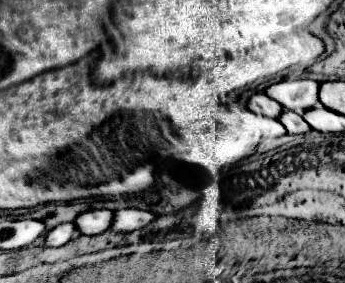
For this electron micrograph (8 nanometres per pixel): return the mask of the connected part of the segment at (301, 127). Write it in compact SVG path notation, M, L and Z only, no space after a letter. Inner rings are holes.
M283 110L283 112L279 114L279 118L277 118L277 120L285 126L287 134L305 134L305 132L309 132L309 130L311 130L311 128L309 128L309 124L307 124L299 114L289 112L289 110Z

